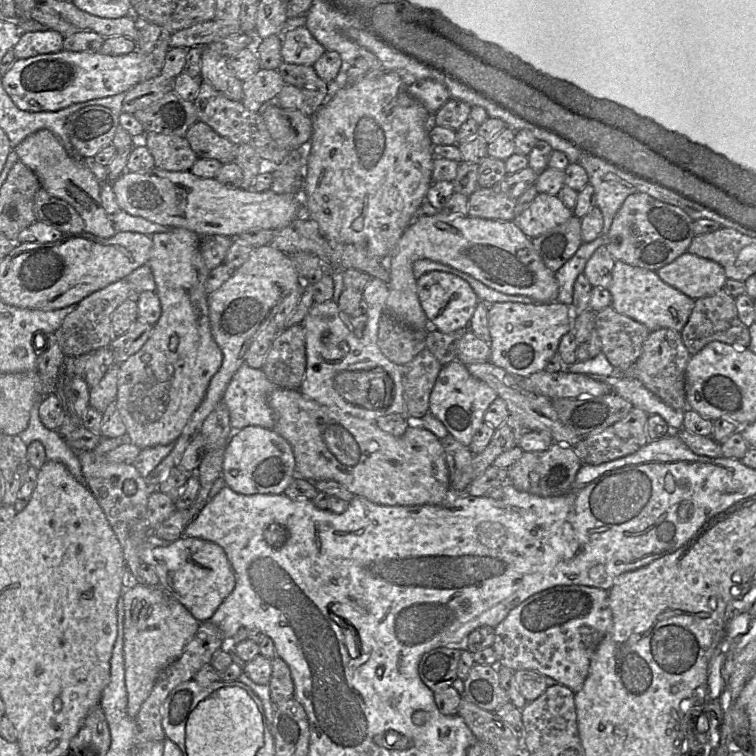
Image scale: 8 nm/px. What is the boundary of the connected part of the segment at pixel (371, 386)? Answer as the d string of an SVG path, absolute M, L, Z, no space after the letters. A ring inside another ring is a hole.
M381 367L339 371L334 377L334 388L345 401L367 410L389 408L395 397L394 381Z

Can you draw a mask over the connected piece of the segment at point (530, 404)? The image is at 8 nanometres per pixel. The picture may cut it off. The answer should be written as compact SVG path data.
M490 361L471 363L466 365L466 367L473 377L488 384L497 393L498 397L505 401L509 413L519 416L528 431L547 432L554 443L569 447L574 447L581 440L559 420L551 399L530 392L519 385L519 379L523 377L511 374Z

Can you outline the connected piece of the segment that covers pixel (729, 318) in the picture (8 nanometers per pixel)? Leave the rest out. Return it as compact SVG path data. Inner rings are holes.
M724 289L695 300L693 310L680 334L691 356L697 354L704 346L713 341L737 348L748 348L750 343L749 329L738 317L735 297L729 295Z

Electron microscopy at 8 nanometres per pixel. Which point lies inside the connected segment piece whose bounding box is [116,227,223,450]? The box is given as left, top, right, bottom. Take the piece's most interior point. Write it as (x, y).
(159, 387)

